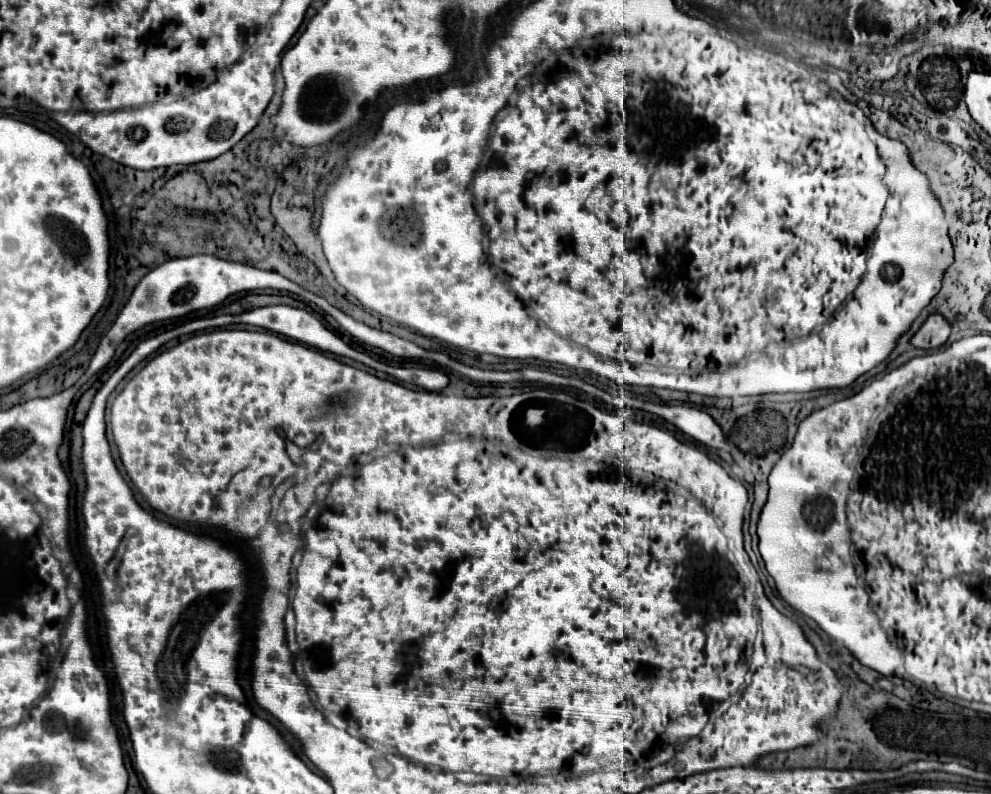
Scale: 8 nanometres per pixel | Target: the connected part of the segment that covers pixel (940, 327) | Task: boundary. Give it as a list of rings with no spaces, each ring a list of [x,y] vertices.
[[[931,314],[925,324],[919,328],[919,332],[913,336],[911,344],[923,350],[935,350],[941,348],[951,334],[951,324],[941,314]]]

